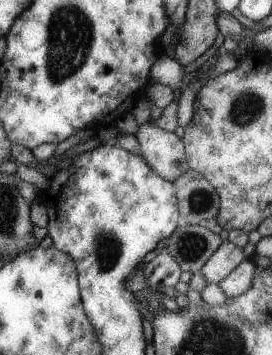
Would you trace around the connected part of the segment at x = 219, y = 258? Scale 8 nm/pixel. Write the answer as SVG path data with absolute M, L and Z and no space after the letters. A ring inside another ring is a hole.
M229 239L222 240L221 246L209 257L209 260L199 270L208 284L219 284L229 273L245 260L243 248L238 247Z

